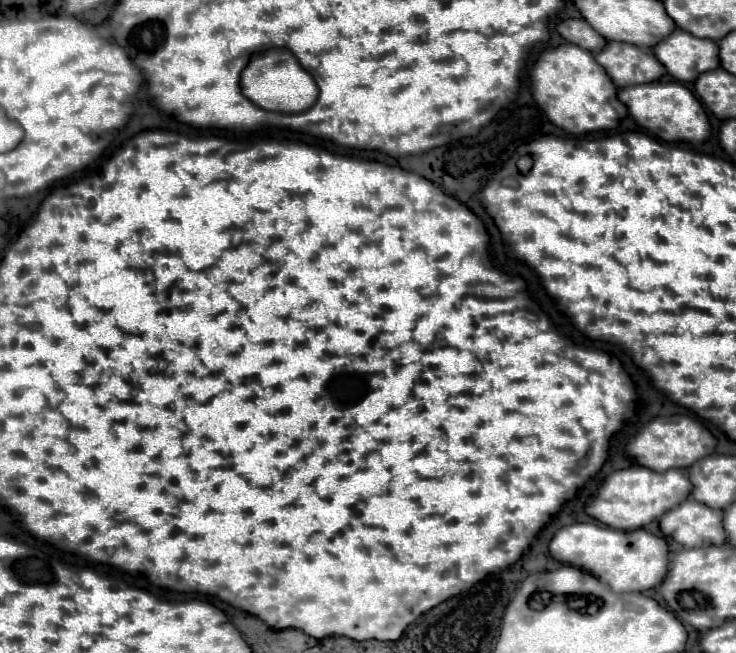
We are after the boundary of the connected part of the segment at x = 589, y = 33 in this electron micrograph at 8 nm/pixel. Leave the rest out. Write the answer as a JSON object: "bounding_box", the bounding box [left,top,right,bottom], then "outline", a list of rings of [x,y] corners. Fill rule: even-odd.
{"bounding_box":[557,18,607,52],"outline":[[[569,18],[557,26],[557,32],[571,44],[577,44],[589,52],[601,52],[607,46],[607,40],[589,26],[587,20]]]}

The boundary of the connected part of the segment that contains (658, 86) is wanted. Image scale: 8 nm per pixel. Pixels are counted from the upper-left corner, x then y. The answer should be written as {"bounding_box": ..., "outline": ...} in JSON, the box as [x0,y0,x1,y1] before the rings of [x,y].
{"bounding_box":[619,82,711,144],"outline":[[[653,82],[619,90],[619,100],[629,108],[635,122],[665,142],[701,144],[711,136],[711,122],[695,94],[679,82]]]}

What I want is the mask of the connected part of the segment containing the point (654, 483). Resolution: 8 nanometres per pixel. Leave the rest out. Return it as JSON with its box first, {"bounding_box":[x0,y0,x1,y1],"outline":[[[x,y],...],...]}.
{"bounding_box":[587,466,693,530],"outline":[[[631,466],[625,470],[617,470],[605,478],[599,492],[587,504],[587,514],[599,520],[605,526],[617,530],[637,530],[655,520],[659,520],[669,510],[677,508],[691,494],[693,484],[685,470],[669,470],[669,472],[653,472],[645,466]]]}

